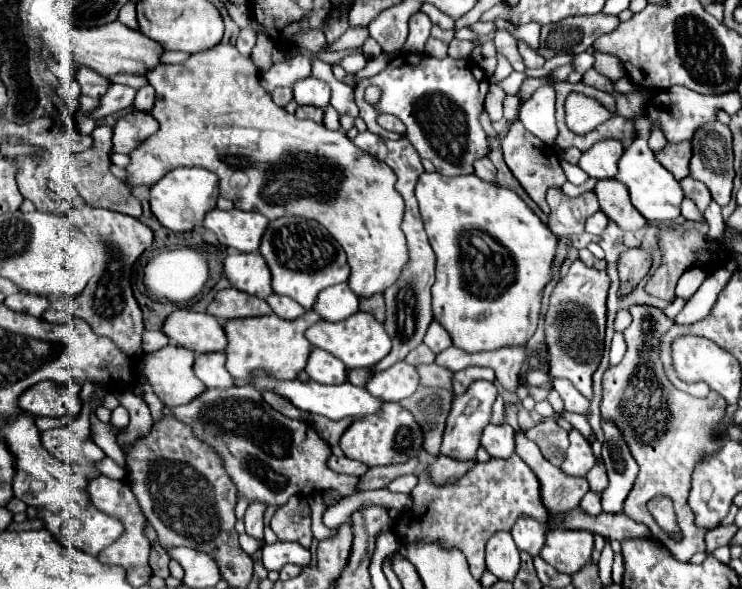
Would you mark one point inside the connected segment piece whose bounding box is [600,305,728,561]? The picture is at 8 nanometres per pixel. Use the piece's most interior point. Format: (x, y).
(638, 397)

